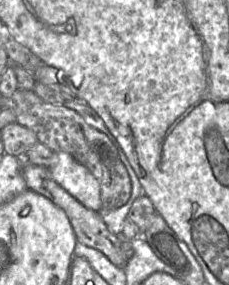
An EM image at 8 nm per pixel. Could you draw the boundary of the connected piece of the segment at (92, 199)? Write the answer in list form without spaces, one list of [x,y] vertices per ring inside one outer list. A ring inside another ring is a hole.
[[[65,152],[55,153],[56,163],[48,168],[53,180],[87,209],[102,209],[101,188],[94,175]]]

